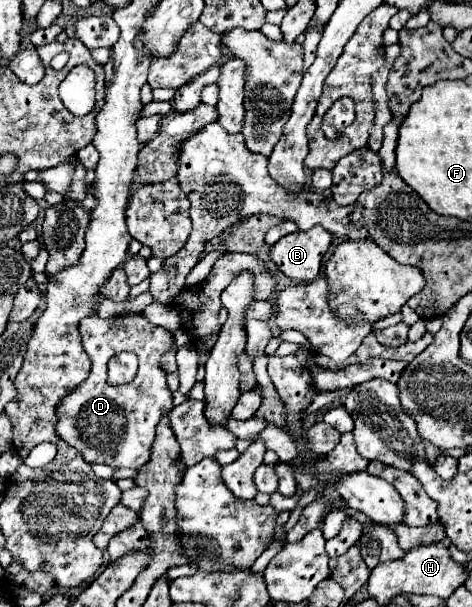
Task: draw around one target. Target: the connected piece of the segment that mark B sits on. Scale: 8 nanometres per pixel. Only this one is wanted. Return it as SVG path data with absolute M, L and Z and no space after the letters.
M323 227L289 233L271 247L271 259L289 279L311 281L319 275L321 259L331 239L333 235Z

